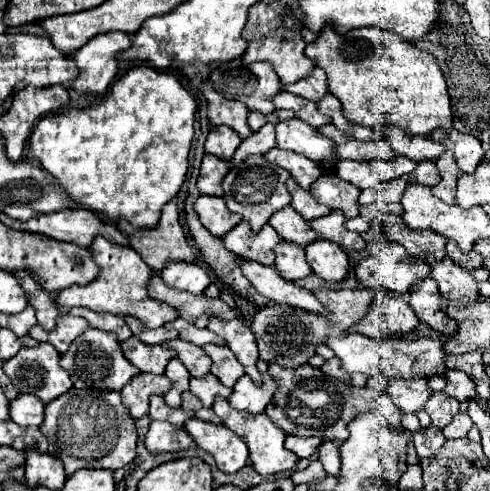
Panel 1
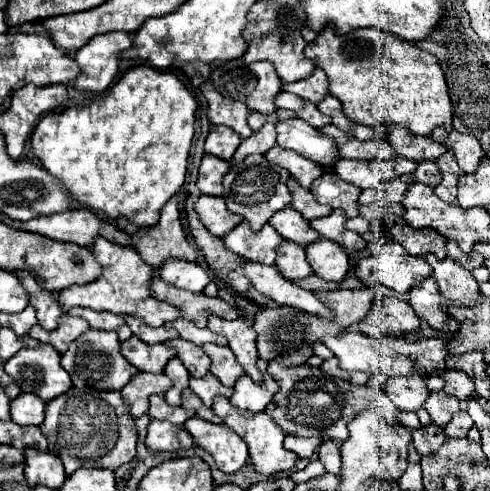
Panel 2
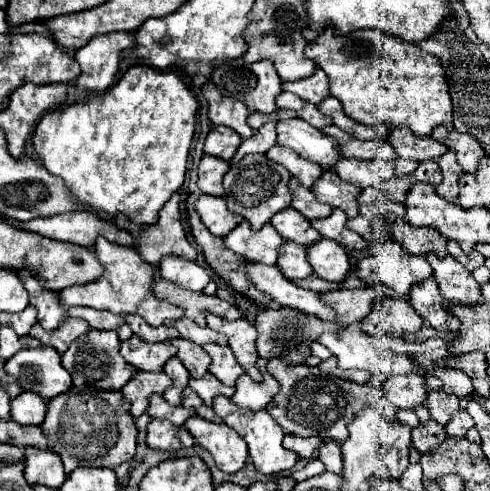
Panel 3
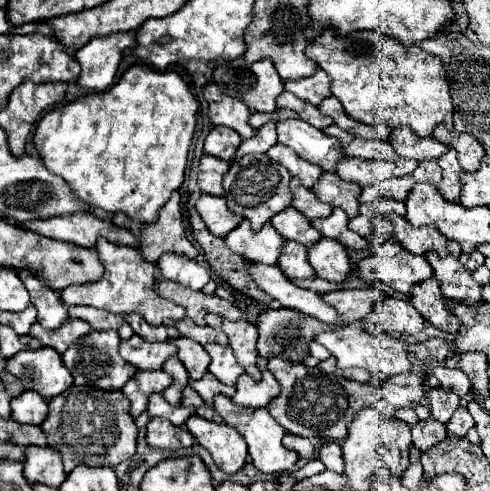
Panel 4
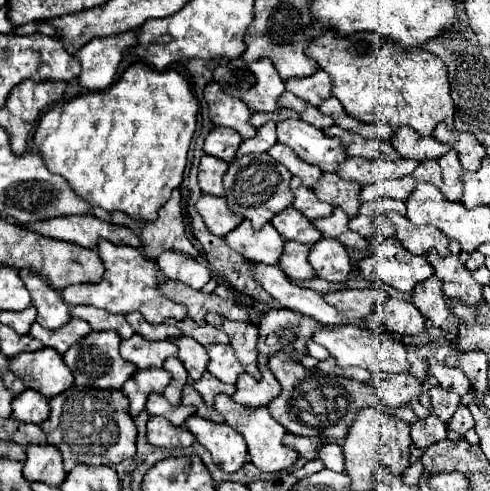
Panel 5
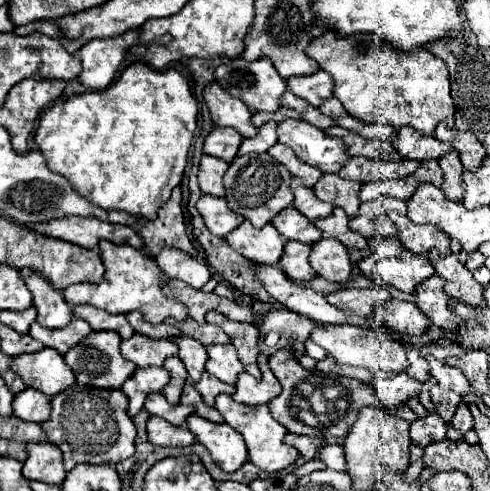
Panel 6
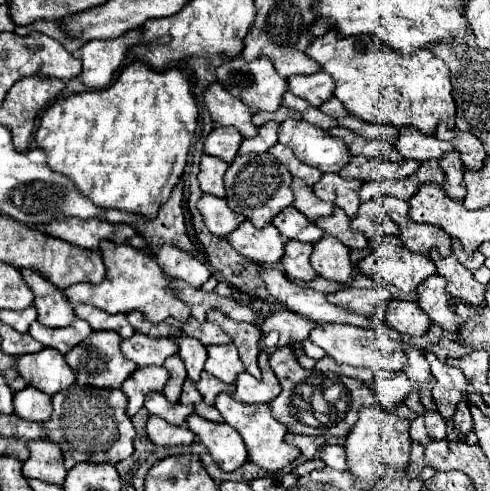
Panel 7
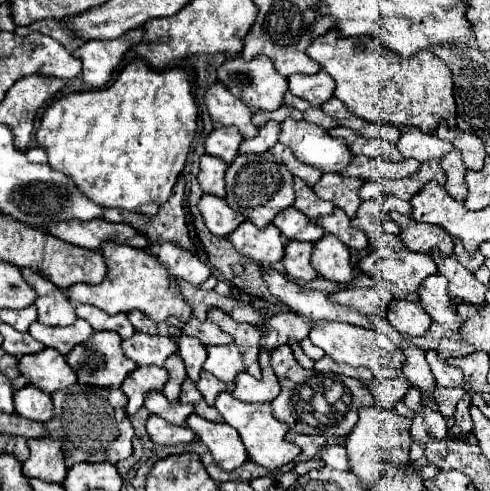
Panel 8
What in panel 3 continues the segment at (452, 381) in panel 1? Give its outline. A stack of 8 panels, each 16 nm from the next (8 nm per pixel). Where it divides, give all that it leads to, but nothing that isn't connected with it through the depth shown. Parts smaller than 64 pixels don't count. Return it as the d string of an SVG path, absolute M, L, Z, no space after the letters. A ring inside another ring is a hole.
M436 368L432 370L434 376L438 376L444 382L444 390L448 394L456 394L458 398L466 398L474 394L474 386L472 380L460 372L460 370L450 370L450 368Z

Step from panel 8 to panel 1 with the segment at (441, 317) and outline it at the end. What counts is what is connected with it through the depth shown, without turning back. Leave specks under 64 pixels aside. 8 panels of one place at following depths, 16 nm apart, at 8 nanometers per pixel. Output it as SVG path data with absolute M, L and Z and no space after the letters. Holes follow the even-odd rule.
M430 276L412 284L408 290L408 304L416 312L418 320L426 322L434 332L440 332L444 336L452 336L456 332L456 324L442 312L440 292Z

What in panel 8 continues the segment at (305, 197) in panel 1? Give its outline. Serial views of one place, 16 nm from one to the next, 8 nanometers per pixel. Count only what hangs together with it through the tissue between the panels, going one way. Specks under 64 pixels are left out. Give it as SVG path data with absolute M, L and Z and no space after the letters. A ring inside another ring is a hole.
M294 178L294 192L296 192L296 200L294 200L294 208L298 208L302 214L306 214L310 220L316 220L320 216L332 214L334 206L330 202L320 200L314 190L310 186L306 186L300 178Z

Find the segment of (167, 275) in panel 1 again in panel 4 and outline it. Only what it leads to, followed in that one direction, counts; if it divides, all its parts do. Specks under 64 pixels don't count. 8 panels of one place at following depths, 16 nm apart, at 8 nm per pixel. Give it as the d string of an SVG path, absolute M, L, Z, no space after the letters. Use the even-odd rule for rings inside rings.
M164 254L160 258L158 268L164 280L178 282L192 290L202 290L210 282L210 274L204 266L184 256L178 256L178 254Z

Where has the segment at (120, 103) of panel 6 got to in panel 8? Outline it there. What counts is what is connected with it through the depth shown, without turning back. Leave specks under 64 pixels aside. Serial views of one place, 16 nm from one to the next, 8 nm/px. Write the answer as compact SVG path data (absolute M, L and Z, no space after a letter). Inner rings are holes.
M134 60L108 88L68 94L50 104L36 142L46 150L48 164L70 176L94 204L154 216L184 170L196 120L192 84L182 68L152 70Z

